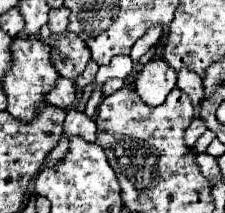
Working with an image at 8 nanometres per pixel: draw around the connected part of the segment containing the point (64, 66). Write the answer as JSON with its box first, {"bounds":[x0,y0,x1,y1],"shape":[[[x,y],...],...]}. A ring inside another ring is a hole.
{"bounds":[40,27,90,79],"shape":[[[46,27],[40,31],[40,37],[44,43],[48,43],[52,47],[52,61],[56,71],[62,77],[68,79],[76,79],[82,69],[86,67],[86,63],[90,61],[90,49],[88,45],[70,31],[64,31],[60,35],[52,35]]]}

